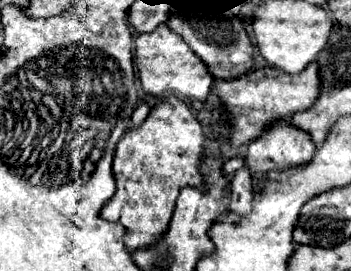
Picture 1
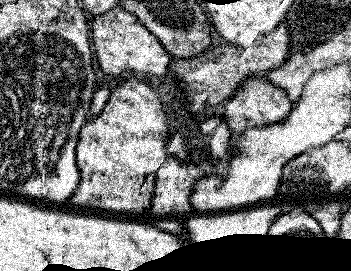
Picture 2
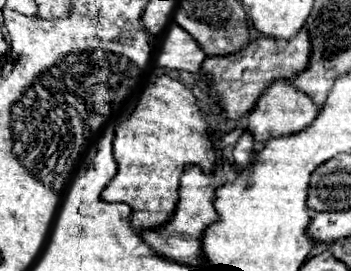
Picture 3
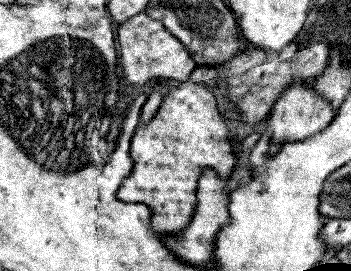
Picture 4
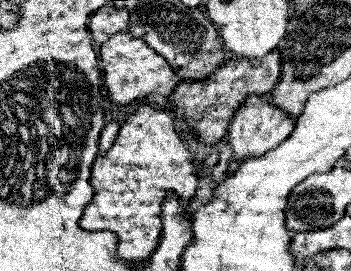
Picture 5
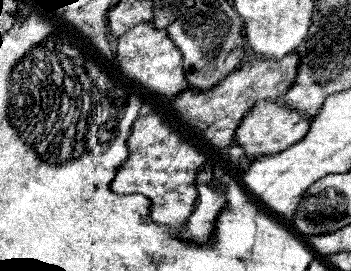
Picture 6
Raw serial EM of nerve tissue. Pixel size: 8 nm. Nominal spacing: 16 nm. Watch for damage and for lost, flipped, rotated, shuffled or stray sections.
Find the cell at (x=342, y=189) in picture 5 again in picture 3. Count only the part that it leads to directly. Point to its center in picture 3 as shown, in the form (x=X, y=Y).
(x=342, y=183)

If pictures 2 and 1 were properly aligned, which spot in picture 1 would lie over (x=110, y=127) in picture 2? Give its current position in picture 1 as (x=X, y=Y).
(x=147, y=143)

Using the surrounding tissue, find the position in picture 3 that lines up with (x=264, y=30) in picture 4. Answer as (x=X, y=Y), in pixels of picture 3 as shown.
(x=273, y=18)

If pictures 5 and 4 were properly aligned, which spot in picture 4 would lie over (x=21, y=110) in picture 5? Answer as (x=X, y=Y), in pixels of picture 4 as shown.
(x=35, y=85)

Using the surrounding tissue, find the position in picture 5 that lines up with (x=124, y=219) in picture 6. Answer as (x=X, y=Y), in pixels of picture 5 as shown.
(x=94, y=255)

